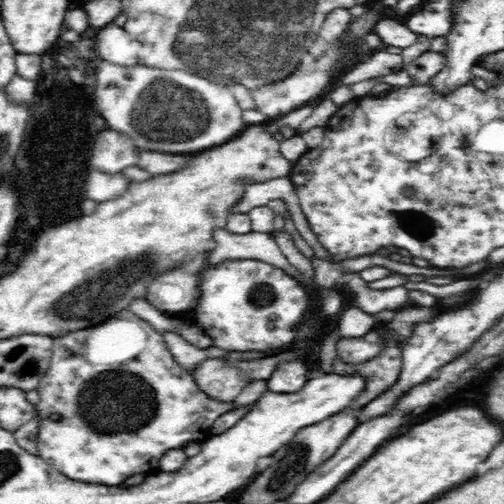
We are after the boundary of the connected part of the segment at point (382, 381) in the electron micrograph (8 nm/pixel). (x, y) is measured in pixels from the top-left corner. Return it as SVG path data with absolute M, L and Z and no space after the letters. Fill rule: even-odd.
M390 344L376 358L358 364L346 363L340 359L340 355L336 355L331 367L334 374L362 373L362 375L368 377L366 388L362 392L366 396L362 396L362 400L360 398L354 398L358 402L354 406L360 408L360 406L366 406L368 402L374 400L380 393L386 392L398 380L403 367L403 352L395 344ZM392 345L394 345L394 348L391 348Z

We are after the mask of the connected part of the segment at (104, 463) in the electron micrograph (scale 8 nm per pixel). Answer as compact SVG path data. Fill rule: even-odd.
M120 309L118 316L112 315L98 326L69 332L58 339L53 339L53 355L49 369L36 389L40 396L40 402L34 405L35 414L39 420L37 438L39 457L45 460L46 464L60 470L64 476L72 478L72 480L106 487L123 484L126 478L140 474L140 472L146 472L146 470L158 470L158 460L150 460L150 458L161 458L166 451L184 449L189 442L201 443L207 440L210 437L210 427L214 420L234 409L234 401L222 402L206 395L206 392L200 389L191 374L186 373L178 363L174 362L172 353L164 342L162 332L154 329L149 321L136 317L129 309ZM52 414L58 414L60 418L52 420Z

